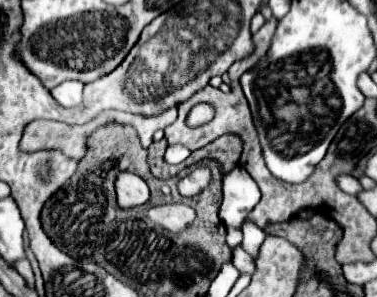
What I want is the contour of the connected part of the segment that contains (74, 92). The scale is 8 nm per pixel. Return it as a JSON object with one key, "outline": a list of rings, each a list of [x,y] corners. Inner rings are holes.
{"outline":[[[63,81],[55,89],[51,89],[51,95],[63,107],[81,105],[81,101],[83,101],[83,83],[81,81]]]}

